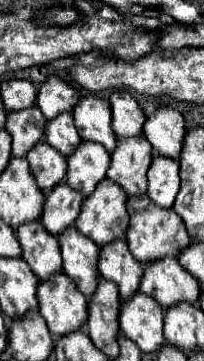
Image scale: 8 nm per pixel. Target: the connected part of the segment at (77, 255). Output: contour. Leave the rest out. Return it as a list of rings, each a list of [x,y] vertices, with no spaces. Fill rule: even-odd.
[[[70,228],[58,236],[62,250],[62,270],[68,274],[78,290],[90,298],[98,284],[98,246],[90,242],[84,234],[78,234],[78,228]]]

